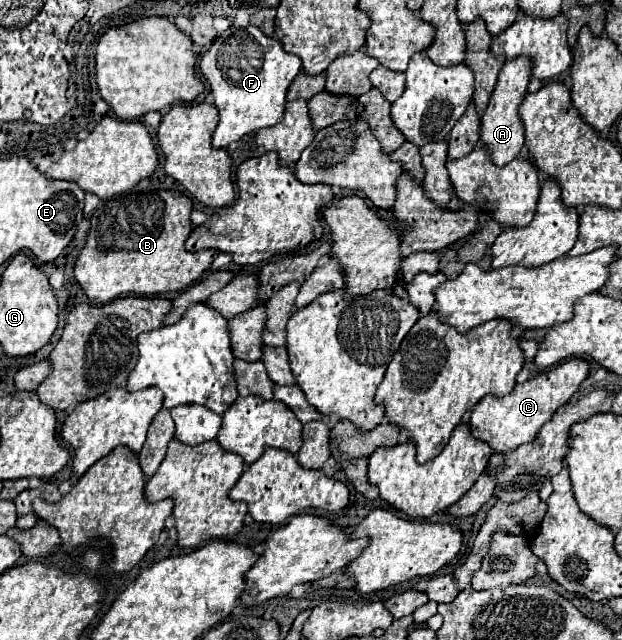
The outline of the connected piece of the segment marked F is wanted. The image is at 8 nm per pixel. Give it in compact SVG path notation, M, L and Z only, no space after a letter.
M257 27L227 29L215 43L203 53L199 61L199 73L209 83L215 107L219 111L219 125L213 133L213 147L225 149L229 143L239 141L243 135L273 127L283 119L285 93L301 71L301 59L285 53L277 39L265 37Z

